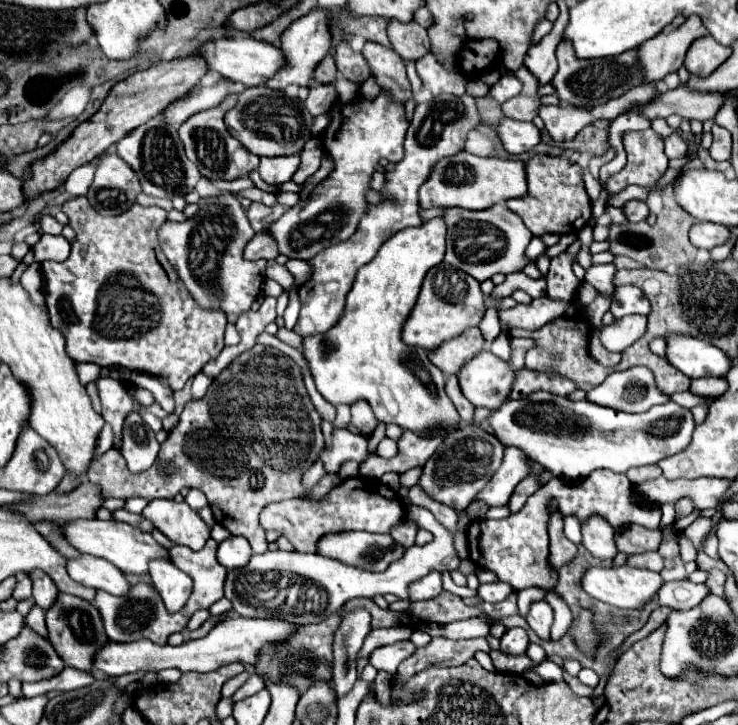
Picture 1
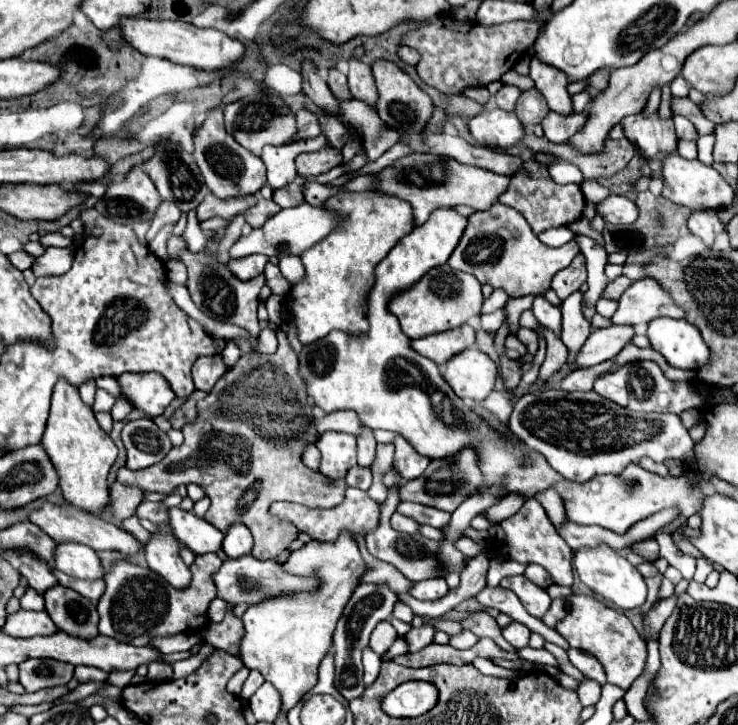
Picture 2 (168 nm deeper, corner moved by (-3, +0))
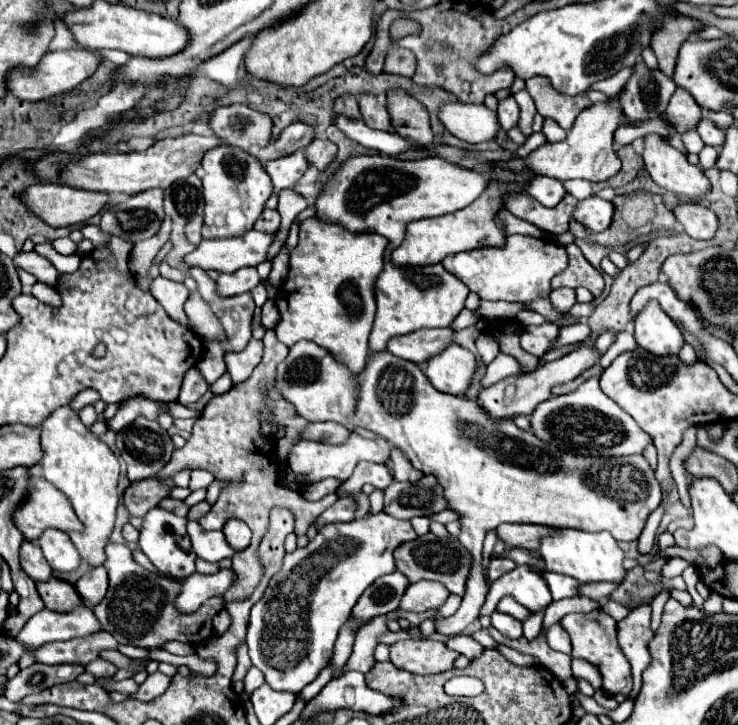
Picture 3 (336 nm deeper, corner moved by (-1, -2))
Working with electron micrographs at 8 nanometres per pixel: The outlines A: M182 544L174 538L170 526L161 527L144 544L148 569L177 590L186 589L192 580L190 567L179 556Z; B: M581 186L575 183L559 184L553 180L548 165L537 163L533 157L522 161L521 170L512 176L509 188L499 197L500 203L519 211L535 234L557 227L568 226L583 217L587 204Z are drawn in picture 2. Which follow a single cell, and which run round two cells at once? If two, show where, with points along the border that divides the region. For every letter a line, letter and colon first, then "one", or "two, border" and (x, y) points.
A: one
B: one

